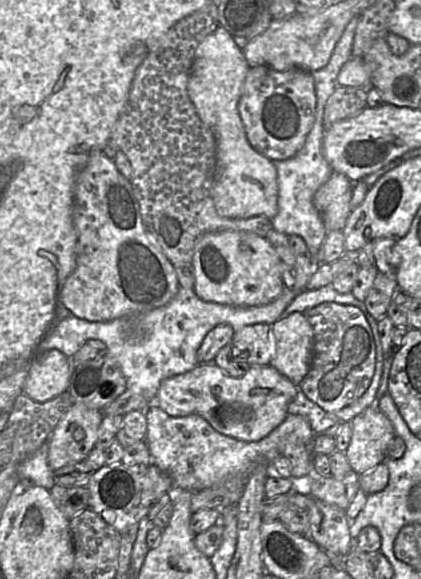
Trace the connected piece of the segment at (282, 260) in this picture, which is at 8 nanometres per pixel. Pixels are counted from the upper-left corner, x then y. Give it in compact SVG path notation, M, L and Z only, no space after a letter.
M271 229L266 239L276 254L284 288L300 292L306 290L315 272L316 261L308 254L296 254L286 234Z

